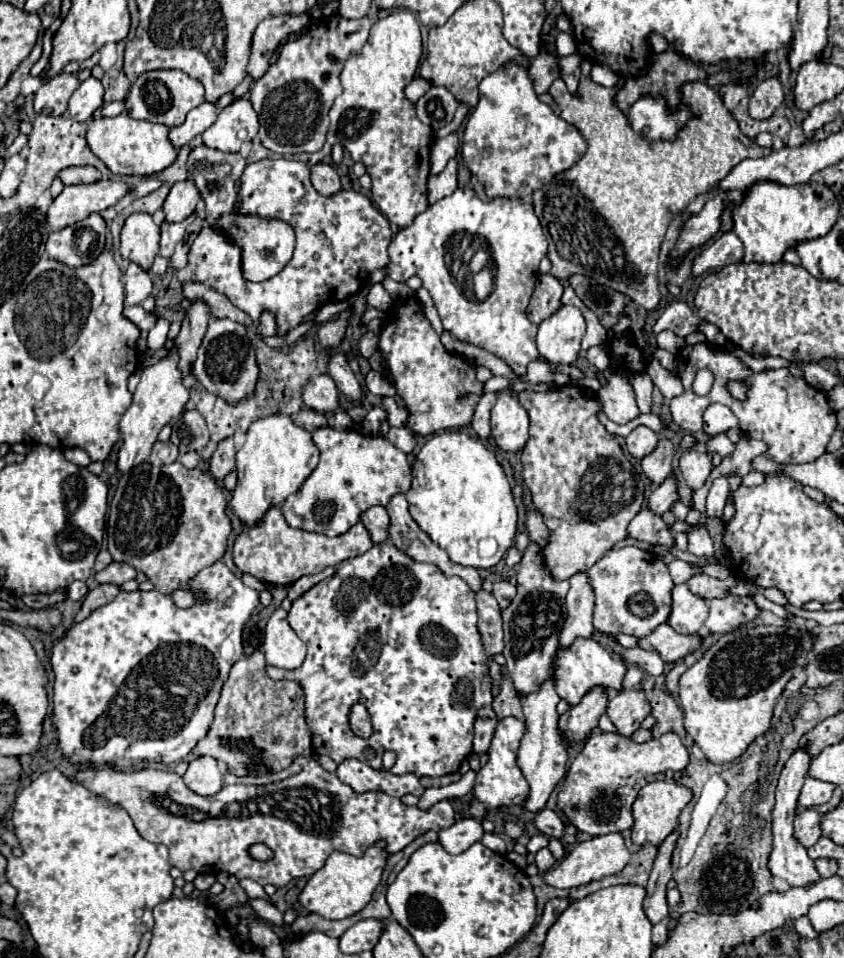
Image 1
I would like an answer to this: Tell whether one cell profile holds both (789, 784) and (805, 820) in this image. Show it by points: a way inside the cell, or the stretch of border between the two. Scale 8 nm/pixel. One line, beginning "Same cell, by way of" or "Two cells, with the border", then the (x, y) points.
Two cells, with the border (799, 808), (798, 814), (794, 819), (794, 835), (808, 849)

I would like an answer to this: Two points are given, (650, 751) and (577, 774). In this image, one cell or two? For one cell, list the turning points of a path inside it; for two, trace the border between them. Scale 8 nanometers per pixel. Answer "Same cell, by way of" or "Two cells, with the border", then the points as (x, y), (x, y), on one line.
Same cell, by way of (584, 782)

